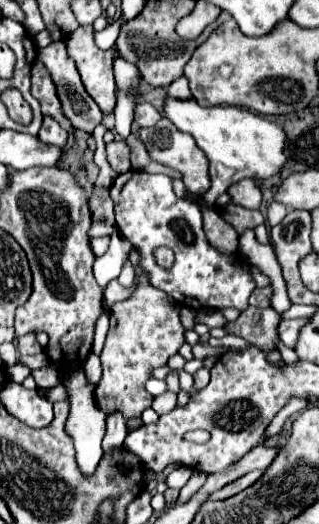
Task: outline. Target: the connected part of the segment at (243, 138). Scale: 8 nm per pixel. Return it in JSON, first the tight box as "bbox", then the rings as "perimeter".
{"bbox":[163,96,287,208],"perimeter":[[[167,96],[163,100],[163,114],[169,118],[177,130],[187,132],[195,138],[197,146],[209,158],[211,188],[203,196],[207,208],[213,208],[217,198],[233,184],[243,178],[269,178],[285,166],[287,156],[283,154],[285,134],[283,130],[263,116],[257,116],[245,108],[237,106],[201,106],[195,98],[179,100]]]}

